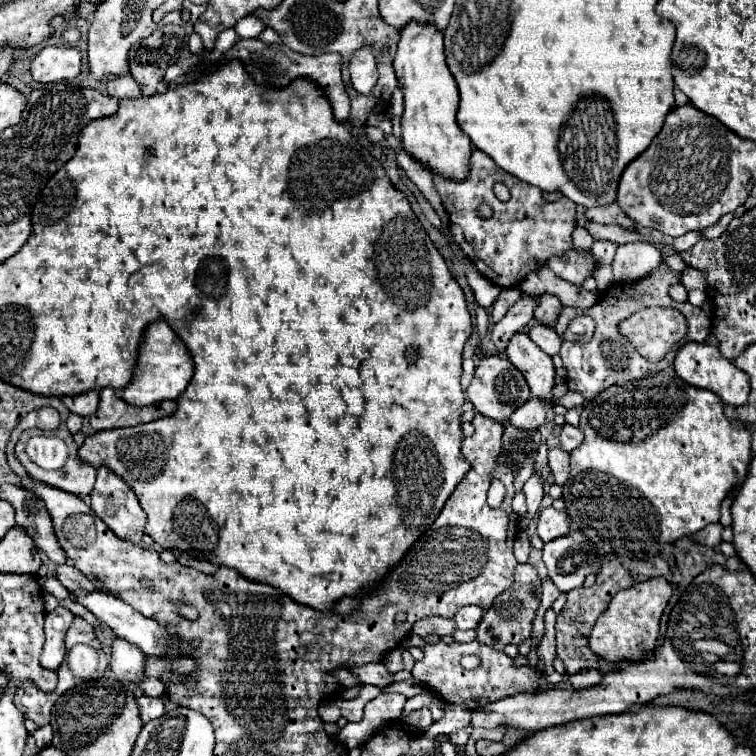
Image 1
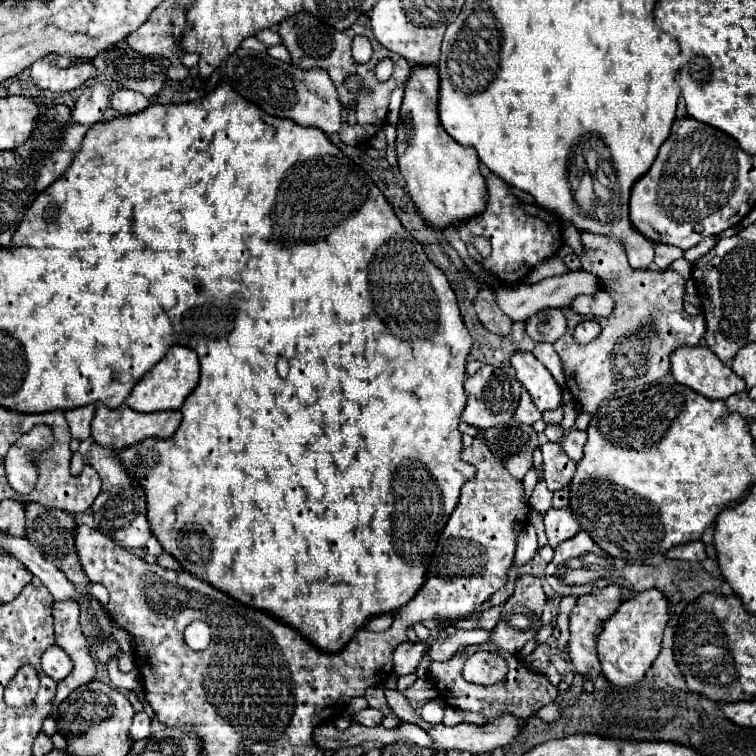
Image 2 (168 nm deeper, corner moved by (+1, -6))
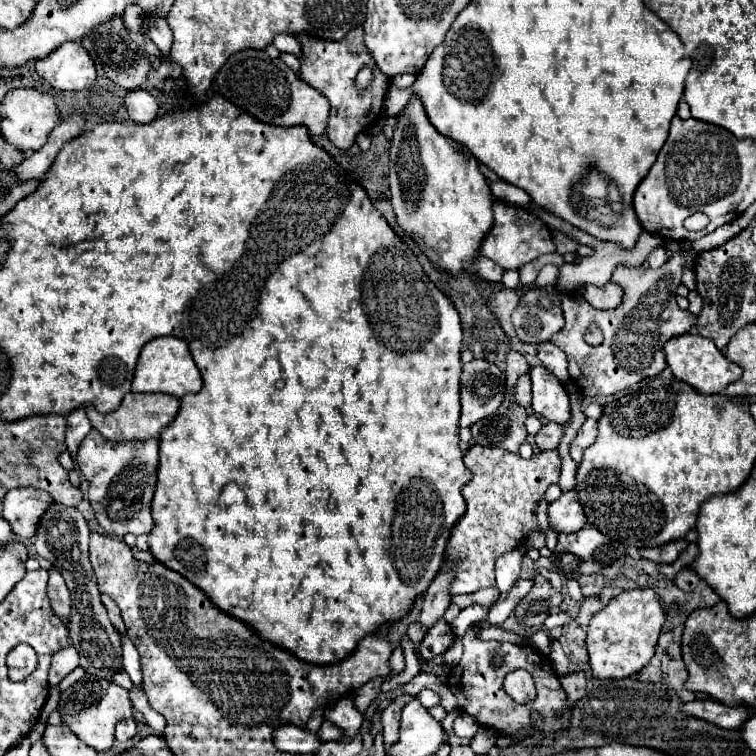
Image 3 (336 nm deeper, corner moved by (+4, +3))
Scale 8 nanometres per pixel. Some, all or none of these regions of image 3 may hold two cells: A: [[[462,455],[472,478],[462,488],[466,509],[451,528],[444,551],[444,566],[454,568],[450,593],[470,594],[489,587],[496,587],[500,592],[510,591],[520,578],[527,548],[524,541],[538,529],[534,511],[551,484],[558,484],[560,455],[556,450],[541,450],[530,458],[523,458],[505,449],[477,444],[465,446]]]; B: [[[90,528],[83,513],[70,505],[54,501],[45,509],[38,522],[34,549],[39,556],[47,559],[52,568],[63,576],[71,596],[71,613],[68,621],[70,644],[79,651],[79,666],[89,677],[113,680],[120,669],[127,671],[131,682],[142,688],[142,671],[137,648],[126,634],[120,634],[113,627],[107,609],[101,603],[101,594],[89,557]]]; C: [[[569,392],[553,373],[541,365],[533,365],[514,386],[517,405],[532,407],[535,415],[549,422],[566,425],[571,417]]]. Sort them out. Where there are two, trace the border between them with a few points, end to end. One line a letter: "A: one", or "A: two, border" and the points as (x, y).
A: two, border (523, 543), (519, 543), (503, 552), (495, 560), (496, 586)
B: two, border (121, 634), (121, 661), (124, 667)
C: two, border (528, 373), (531, 384), (532, 406)

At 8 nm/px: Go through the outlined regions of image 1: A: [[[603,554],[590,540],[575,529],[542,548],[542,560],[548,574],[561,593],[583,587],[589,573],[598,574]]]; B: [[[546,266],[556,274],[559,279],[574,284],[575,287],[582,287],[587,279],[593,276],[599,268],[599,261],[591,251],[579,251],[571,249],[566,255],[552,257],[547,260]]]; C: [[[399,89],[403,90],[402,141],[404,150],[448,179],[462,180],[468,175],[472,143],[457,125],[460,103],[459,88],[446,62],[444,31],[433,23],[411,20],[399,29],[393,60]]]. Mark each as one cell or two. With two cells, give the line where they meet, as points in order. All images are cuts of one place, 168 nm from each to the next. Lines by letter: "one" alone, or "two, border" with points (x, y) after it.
A: one
B: one
C: one

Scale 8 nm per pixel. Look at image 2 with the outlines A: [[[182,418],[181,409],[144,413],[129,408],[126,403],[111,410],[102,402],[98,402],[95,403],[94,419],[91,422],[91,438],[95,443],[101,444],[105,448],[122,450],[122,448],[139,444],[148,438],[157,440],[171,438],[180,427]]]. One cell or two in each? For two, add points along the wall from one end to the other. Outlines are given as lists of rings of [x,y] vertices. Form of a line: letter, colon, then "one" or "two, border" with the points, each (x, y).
A: one

